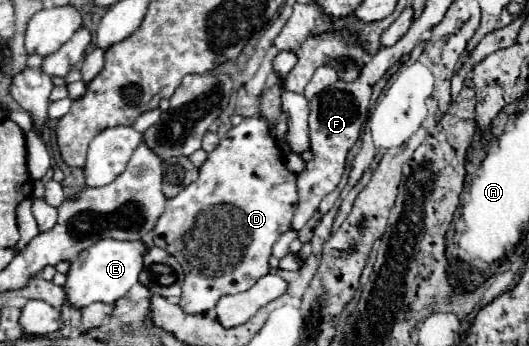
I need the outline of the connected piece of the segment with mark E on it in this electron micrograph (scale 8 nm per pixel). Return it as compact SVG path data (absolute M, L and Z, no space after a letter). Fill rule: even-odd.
M99 240L95 246L83 250L75 262L71 262L71 268L67 272L67 282L63 286L67 302L73 308L83 310L85 306L93 302L115 302L121 298L131 286L137 284L137 276L143 268L143 256L147 248L143 242L119 242L119 240Z

